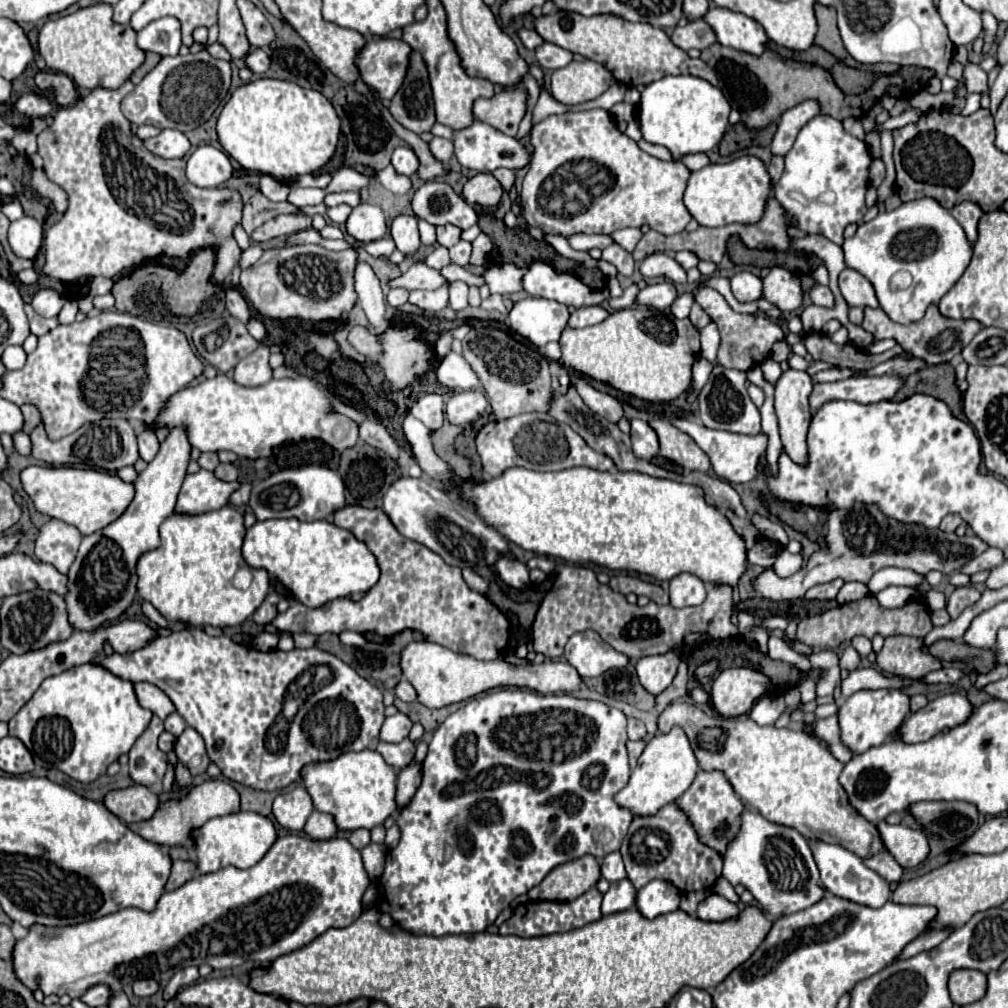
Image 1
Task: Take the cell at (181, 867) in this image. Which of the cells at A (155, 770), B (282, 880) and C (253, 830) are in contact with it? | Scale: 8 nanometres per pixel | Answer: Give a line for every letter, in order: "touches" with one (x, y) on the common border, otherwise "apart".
A: apart
B: touches (182, 884)
C: touches (196, 864)

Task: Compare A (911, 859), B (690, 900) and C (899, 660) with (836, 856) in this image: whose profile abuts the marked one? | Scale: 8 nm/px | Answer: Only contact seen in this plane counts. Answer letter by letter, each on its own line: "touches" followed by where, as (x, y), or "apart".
A: apart
B: apart
C: apart

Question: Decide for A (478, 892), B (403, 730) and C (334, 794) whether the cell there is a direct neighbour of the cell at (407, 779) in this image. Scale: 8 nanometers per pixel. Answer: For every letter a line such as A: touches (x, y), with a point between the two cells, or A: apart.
A: touches (417, 788)
B: apart
C: touches (396, 790)

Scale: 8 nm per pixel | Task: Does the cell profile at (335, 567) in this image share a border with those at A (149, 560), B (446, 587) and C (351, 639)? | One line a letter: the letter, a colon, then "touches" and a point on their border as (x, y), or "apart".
A: touches (241, 548)
B: touches (346, 597)
C: apart

